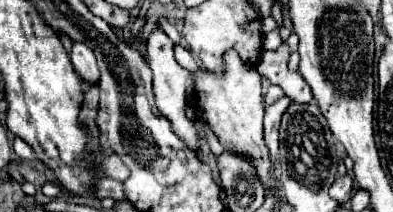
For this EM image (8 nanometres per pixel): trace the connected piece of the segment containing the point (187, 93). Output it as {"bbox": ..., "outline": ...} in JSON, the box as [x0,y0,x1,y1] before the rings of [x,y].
{"bbox":[148,28,200,154],"outline":[[[158,28],[152,32],[148,40],[148,64],[154,74],[154,98],[160,114],[170,120],[172,130],[176,132],[178,138],[184,138],[182,142],[188,144],[190,150],[200,154],[200,130],[196,128],[196,96],[194,96],[194,78],[192,72],[182,68],[176,58],[174,58],[174,44],[168,40],[168,36]]]}

